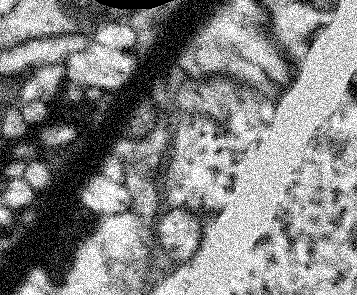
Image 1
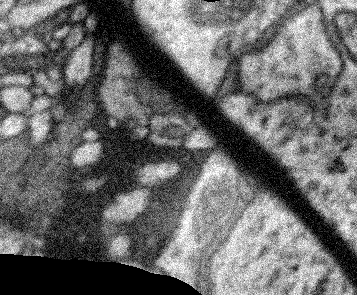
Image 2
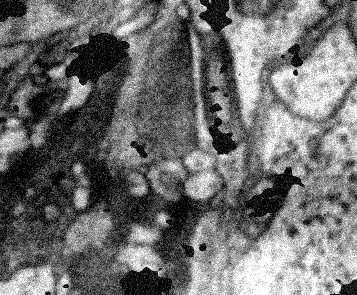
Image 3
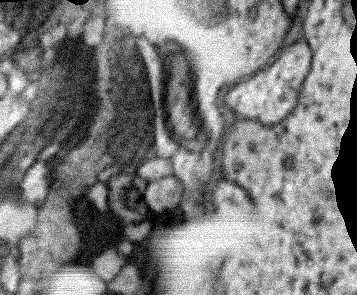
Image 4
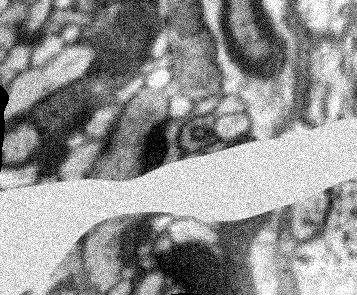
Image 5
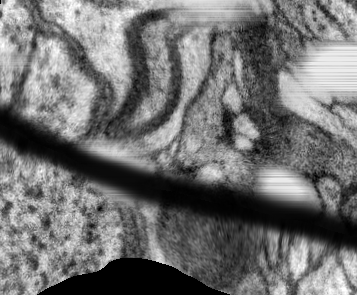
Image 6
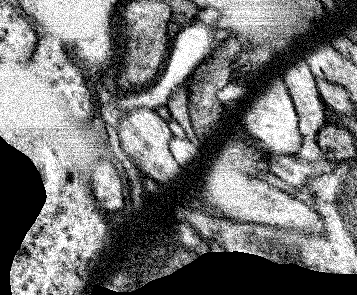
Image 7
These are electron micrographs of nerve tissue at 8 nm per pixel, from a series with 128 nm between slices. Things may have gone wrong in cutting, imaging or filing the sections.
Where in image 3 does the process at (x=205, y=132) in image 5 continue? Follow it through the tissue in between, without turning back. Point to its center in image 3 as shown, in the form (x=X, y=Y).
(x=165, y=178)

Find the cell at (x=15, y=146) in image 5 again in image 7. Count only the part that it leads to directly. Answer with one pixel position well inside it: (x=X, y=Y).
(x=339, y=145)

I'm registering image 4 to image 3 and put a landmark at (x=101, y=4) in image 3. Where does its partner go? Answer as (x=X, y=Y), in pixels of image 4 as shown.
(x=56, y=11)

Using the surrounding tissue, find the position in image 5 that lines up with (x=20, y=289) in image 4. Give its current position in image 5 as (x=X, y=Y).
(x=84, y=266)

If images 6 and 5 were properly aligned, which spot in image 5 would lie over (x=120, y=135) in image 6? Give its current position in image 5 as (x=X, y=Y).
(x=283, y=53)

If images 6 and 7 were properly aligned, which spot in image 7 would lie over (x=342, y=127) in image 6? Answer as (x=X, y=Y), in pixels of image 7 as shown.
(x=316, y=63)

